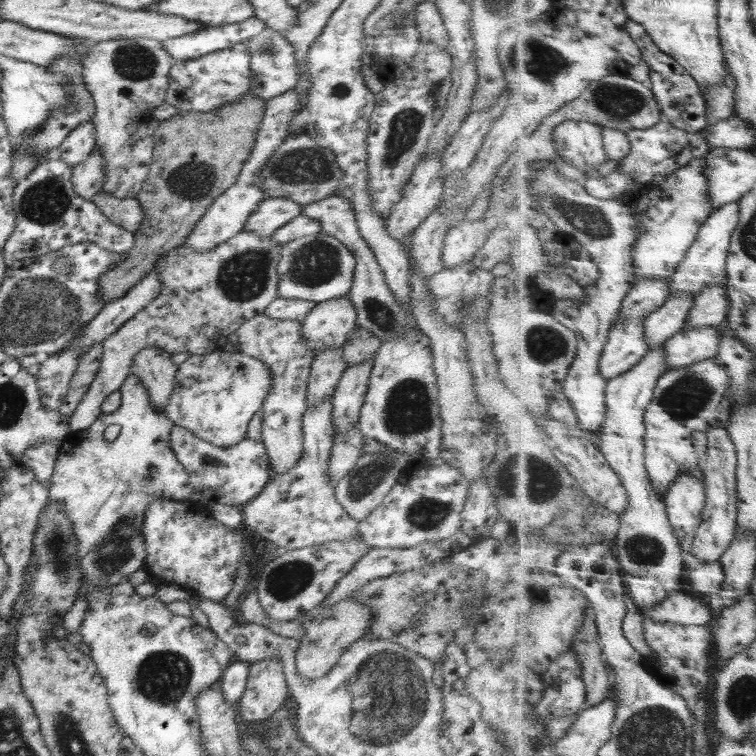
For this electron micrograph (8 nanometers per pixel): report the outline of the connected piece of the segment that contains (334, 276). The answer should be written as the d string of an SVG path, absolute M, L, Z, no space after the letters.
M318 231L283 243L277 273L277 293L280 298L320 303L348 294L354 280L355 258L337 238Z

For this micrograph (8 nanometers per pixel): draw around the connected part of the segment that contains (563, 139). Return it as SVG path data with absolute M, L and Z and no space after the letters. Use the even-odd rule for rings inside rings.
M564 122L555 132L559 155L566 163L586 174L589 168L601 168L610 159L605 149L603 130L592 122Z

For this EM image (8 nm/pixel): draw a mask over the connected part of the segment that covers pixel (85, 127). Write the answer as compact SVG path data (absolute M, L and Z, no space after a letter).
M92 120L72 130L64 142L57 148L60 160L68 164L80 164L88 158L88 155L95 149L96 127Z

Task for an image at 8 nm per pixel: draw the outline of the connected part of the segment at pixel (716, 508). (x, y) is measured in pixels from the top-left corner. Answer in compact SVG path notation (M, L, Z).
M712 427L708 432L709 449L707 450L707 465L704 466L707 484L707 505L705 521L698 528L694 540L693 553L702 563L719 562L722 556L730 550L736 541L739 527L738 475L739 454L734 439L726 427Z

